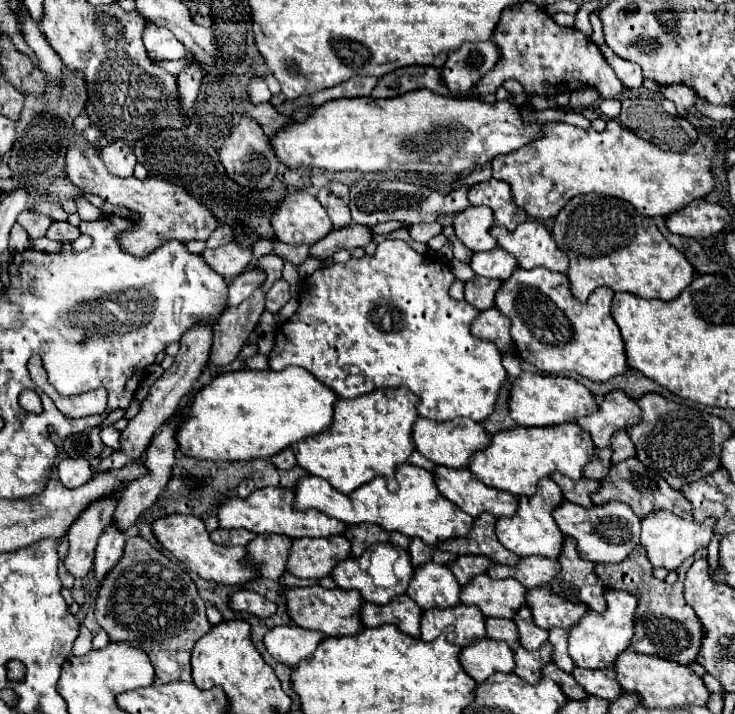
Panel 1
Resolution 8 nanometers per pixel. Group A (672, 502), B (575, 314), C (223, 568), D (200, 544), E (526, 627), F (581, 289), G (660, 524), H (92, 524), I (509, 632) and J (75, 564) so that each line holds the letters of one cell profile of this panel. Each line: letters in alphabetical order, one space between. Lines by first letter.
A
B
C D
E
F
G
H J
I

